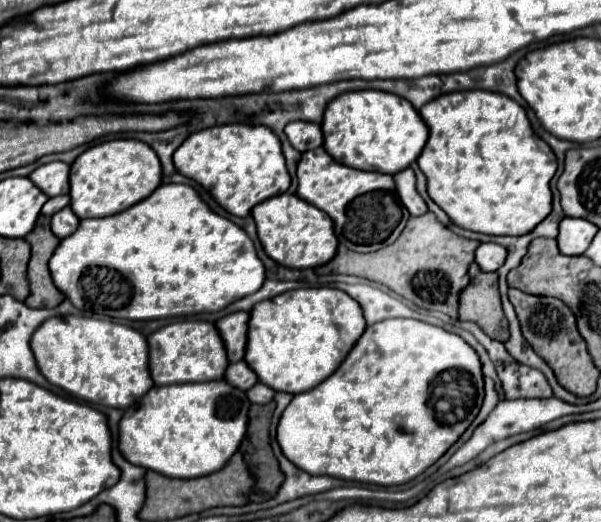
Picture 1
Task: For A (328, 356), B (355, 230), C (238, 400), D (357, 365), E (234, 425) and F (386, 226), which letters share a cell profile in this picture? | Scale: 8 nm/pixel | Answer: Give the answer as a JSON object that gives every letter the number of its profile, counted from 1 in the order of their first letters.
{"A":1,"B":2,"C":3,"D":4,"E":3,"F":2}

